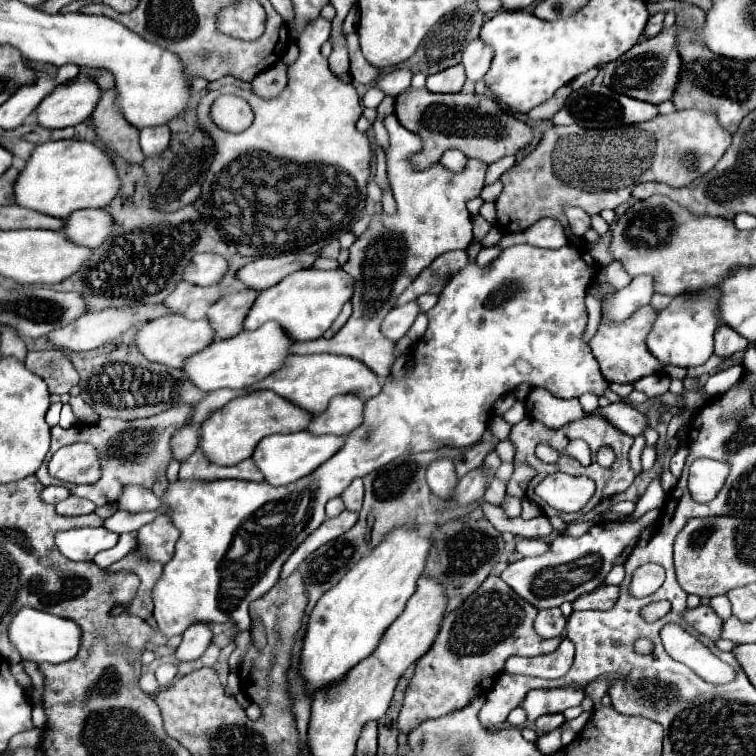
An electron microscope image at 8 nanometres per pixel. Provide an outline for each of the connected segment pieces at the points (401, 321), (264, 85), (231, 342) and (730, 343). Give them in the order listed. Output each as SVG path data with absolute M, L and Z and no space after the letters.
M416 300L404 304L404 306L396 306L388 312L388 316L382 322L382 334L394 342L398 342L408 328L412 326L412 322L416 320L416 316L420 314L420 306Z
M278 62L276 66L268 68L268 72L260 72L260 76L256 76L252 80L254 92L260 96L276 96L284 86L286 86L286 64Z
M268 322L260 326L258 330L252 330L252 332L242 330L234 338L212 342L208 348L194 354L186 362L184 372L204 392L212 392L220 388L232 388L232 390L248 388L260 382L264 376L280 370L284 366L284 360L290 356L288 348L292 344L294 340L288 340L288 334L284 332L284 328L280 328L280 324Z
M724 324L718 326L714 334L714 353L722 358L729 355L727 349L733 349L733 354L738 351L745 350L748 346L748 341L740 336L736 330L726 328Z

